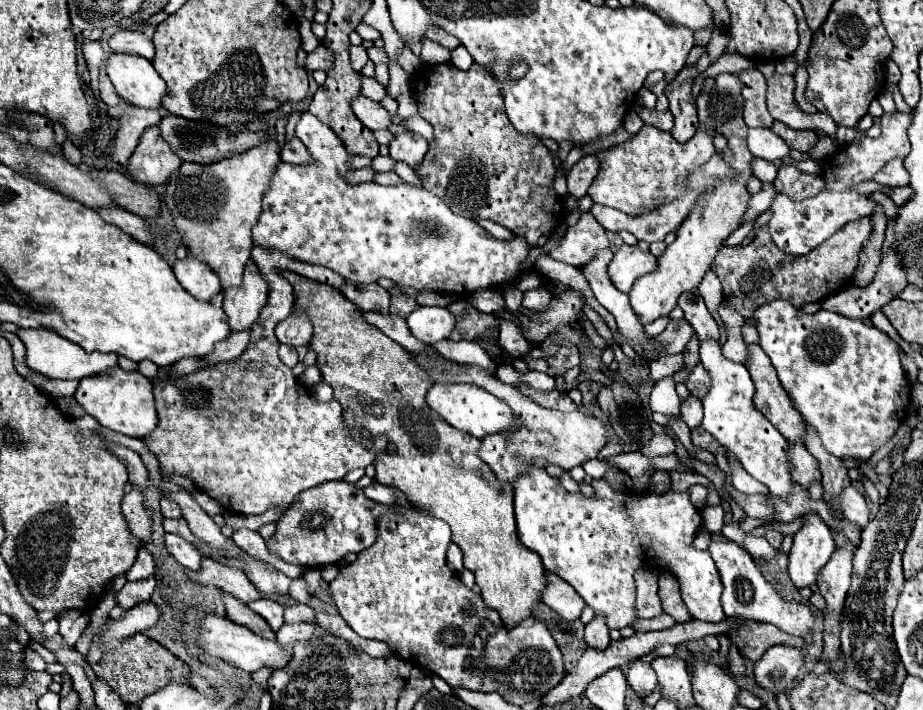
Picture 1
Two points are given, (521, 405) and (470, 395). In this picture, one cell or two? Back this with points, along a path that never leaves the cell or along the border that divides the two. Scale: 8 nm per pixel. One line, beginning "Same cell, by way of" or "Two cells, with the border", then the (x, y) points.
Two cells, with the border (446, 383), (475, 384), (487, 390), (490, 394), (495, 394), (500, 400), (509, 404), (517, 418), (517, 424), (514, 426), (514, 429), (509, 431)

